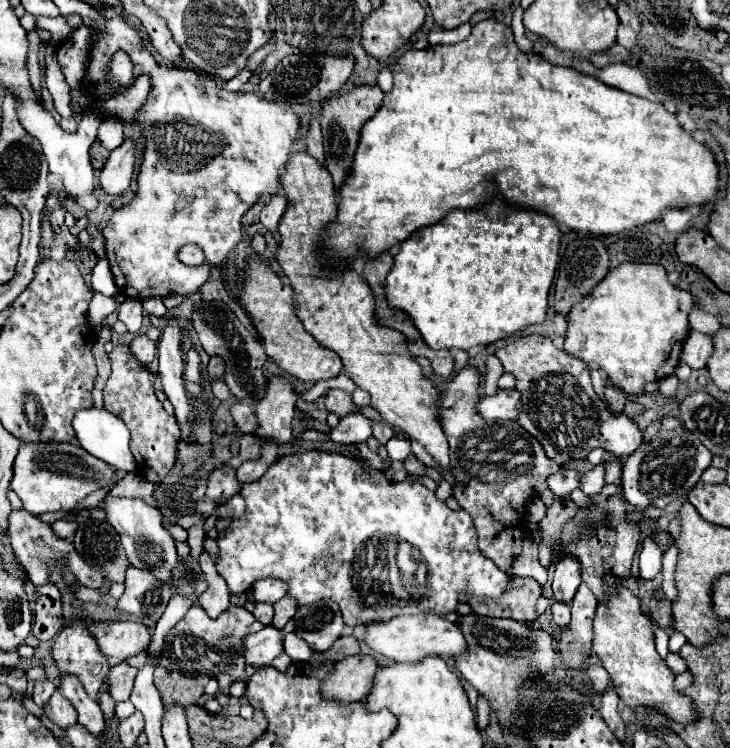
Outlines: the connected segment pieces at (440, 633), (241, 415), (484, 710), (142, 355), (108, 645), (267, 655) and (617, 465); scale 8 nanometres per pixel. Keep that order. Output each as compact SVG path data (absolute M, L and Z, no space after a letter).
M403 615L393 617L391 621L385 623L371 623L367 625L365 641L375 653L381 653L393 661L409 661L409 663L423 661L429 655L457 657L467 655L469 651L459 625L437 615Z
M235 403L231 407L231 415L237 423L237 427L241 429L241 433L255 433L259 423L257 423L257 415L255 415L255 409L247 403Z
M479 697L477 702L476 722L481 731L483 731L483 729L485 729L489 723L489 713L489 703L483 697Z
M137 335L131 343L129 343L129 351L133 353L133 357L137 357L139 363L147 365L153 361L153 353L155 353L155 343L147 337L147 335Z
M95 621L91 631L97 637L101 653L119 661L143 653L151 643L149 629L137 621Z
M269 625L263 631L247 635L243 655L249 665L271 665L273 659L279 657L283 651L283 631Z
M607 455L603 461L605 467L605 483L619 483L621 481L621 471L623 471L623 461L617 459L615 455Z

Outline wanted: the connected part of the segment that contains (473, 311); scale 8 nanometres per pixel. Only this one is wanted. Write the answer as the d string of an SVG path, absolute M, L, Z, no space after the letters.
M493 197L481 207L457 209L435 225L417 229L401 243L391 273L387 275L387 299L405 309L425 343L431 349L471 349L481 343L493 343L529 325L543 323L547 313L547 295L559 263L561 229L553 217L533 209L519 209Z

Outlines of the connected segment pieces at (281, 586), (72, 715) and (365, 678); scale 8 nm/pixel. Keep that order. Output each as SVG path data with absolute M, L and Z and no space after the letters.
M259 579L249 587L247 597L251 601L263 601L263 603L277 603L285 597L285 583L279 579Z
M55 691L55 695L45 705L45 715L53 725L63 731L67 731L67 727L71 725L77 725L77 711L73 709L73 705L69 705L69 699L65 699L59 691Z
M369 655L347 657L339 661L339 665L335 665L335 671L327 677L323 693L345 703L365 699L373 689L375 673L379 671L379 667L381 665Z

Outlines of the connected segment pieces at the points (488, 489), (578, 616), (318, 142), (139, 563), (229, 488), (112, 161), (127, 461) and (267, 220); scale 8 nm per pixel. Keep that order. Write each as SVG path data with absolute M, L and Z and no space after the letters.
M467 365L449 389L443 393L443 429L451 447L451 473L457 481L453 493L459 505L473 517L481 551L509 575L533 577L547 583L547 569L539 563L537 547L525 539L527 517L525 505L547 489L547 477L557 473L559 465L545 455L543 445L517 425L517 421L487 421L479 415L479 387L483 373Z
M581 583L573 601L571 601L571 623L561 631L559 653L561 661L567 669L585 671L587 661L591 659L593 647L593 619L597 611L597 599L587 587Z
M311 119L311 129L307 133L307 153L325 167L323 137L321 137L321 127L319 127L319 121L317 119Z
M131 497L107 499L103 509L107 511L107 521L117 529L117 533L121 537L121 543L125 547L129 563L137 569L151 571L155 575L155 579L173 587L175 579L173 579L171 571L177 567L179 555L175 549L175 539L171 537L171 533L161 523L161 513L155 507L147 505L145 501L131 499Z
M223 465L211 473L205 495L209 499L231 499L241 493L241 487L243 487L243 483L237 479L235 467Z
M127 139L117 149L111 151L99 175L99 185L107 193L115 193L115 195L127 191L133 175L133 165L135 165L135 141Z
M85 409L73 417L79 445L93 457L115 469L133 471L135 461L129 451L129 431L125 423L105 409Z
M273 195L271 201L263 207L261 211L261 225L265 229L269 229L273 235L277 233L277 227L279 227L279 221L283 219L285 211L287 211L287 197L285 195Z

